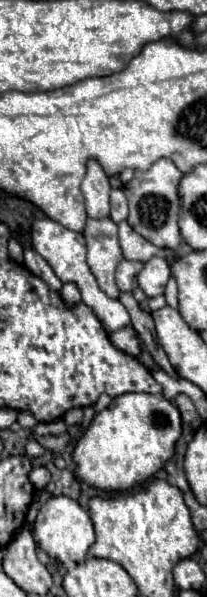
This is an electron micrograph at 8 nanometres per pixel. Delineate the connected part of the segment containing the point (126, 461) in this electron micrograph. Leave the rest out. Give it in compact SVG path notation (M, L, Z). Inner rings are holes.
M128 392L122 396L116 396L108 408L98 412L84 432L84 436L78 440L74 448L74 462L76 462L76 478L88 482L90 486L102 488L102 490L128 490L136 484L146 482L150 476L154 476L164 462L174 454L174 444L182 434L182 418L176 404L162 394L146 394L146 392Z

